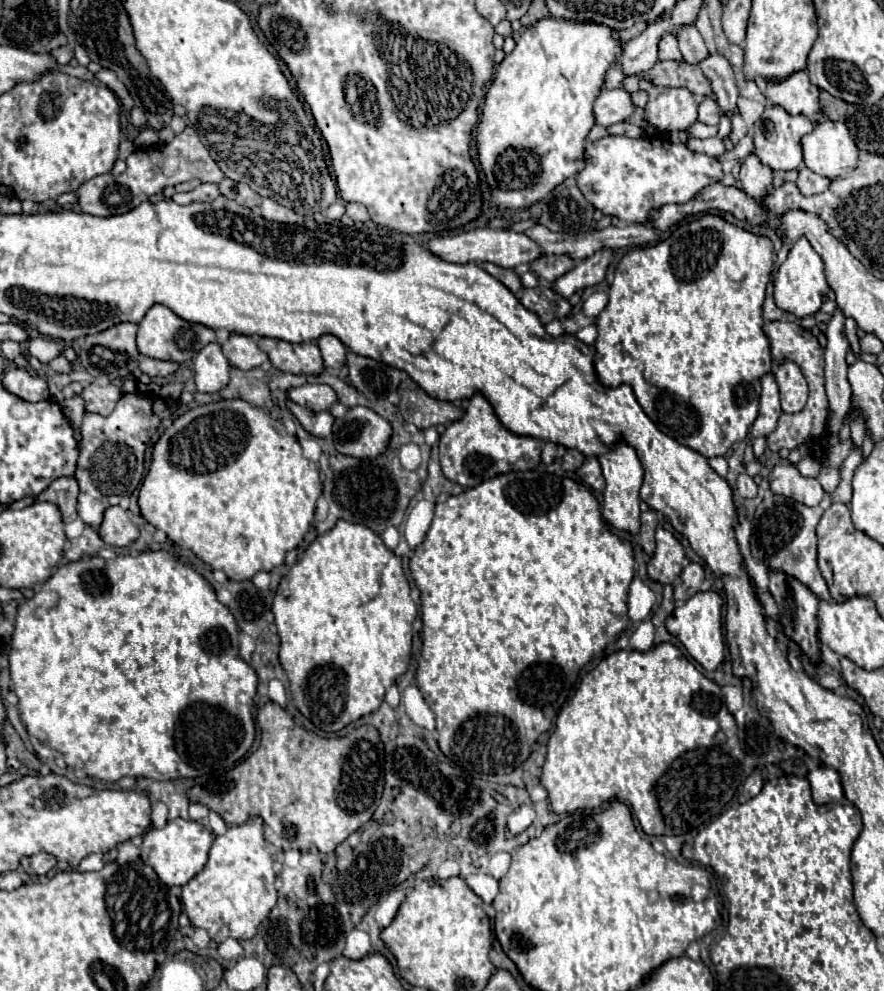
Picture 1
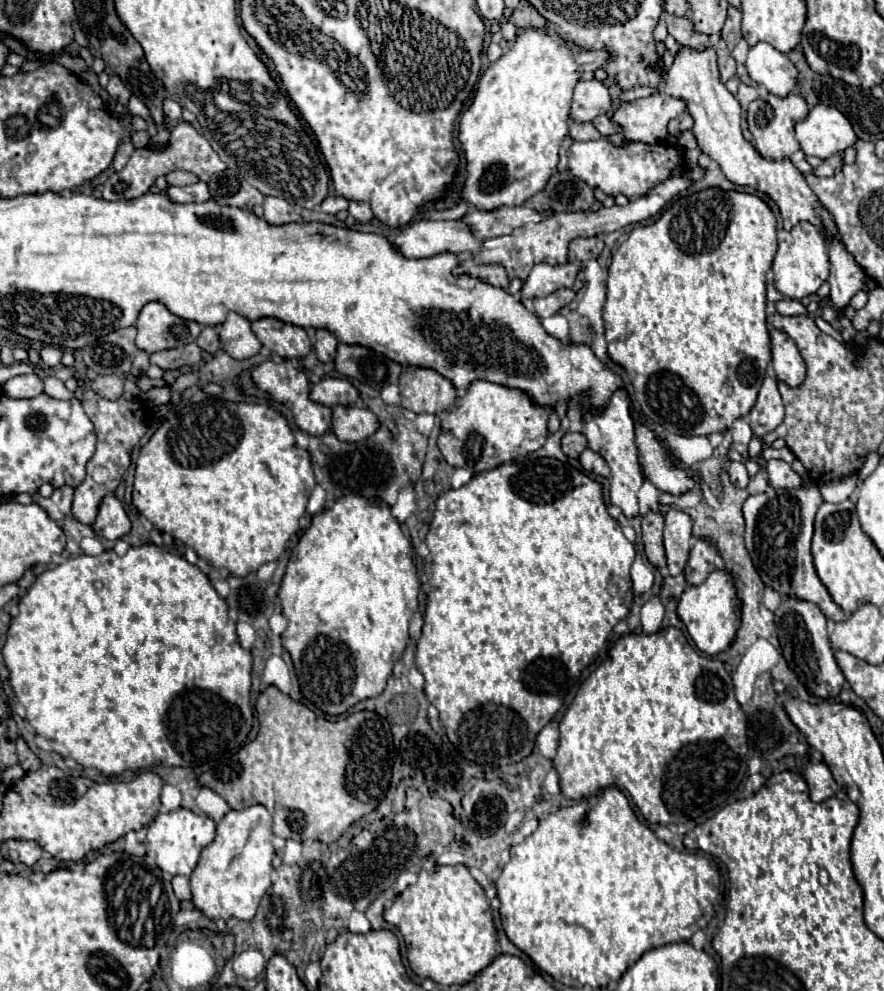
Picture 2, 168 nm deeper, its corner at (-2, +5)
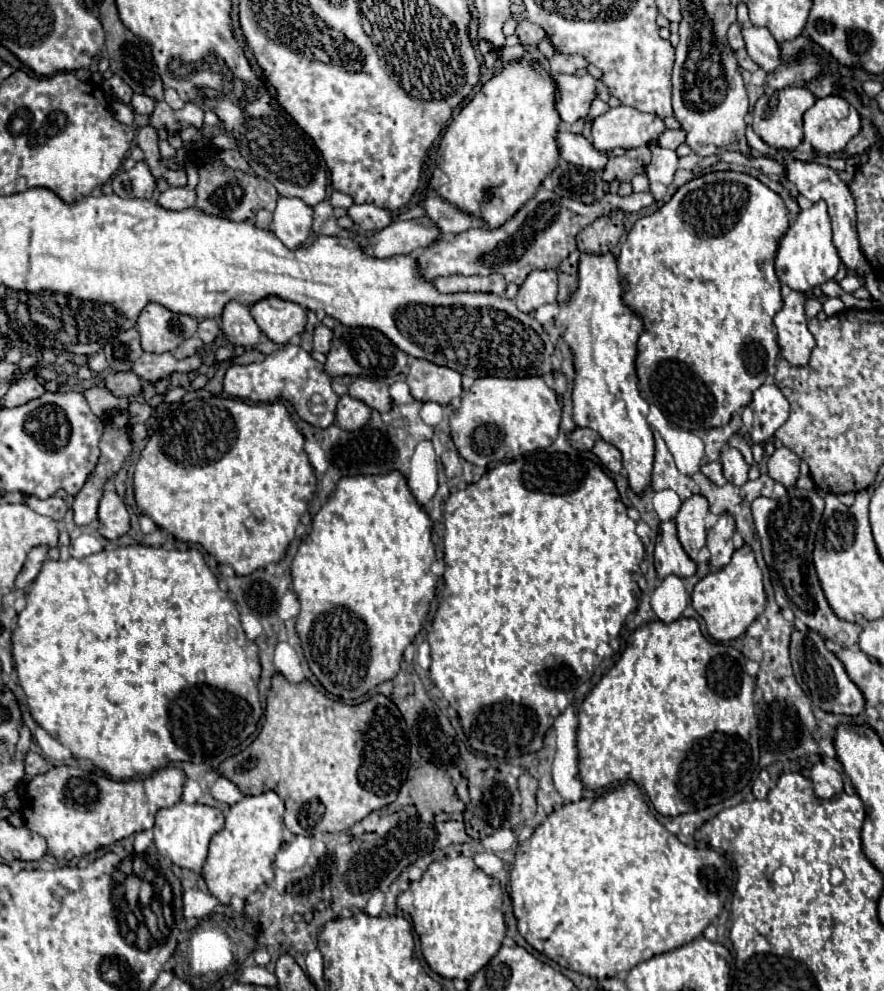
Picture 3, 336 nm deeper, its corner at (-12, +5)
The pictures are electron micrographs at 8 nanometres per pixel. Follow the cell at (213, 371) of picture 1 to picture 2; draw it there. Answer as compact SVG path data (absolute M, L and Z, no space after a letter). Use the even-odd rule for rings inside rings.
M205 326L203 328L203 332L197 338L197 346L201 350L205 350L207 354L211 354L211 356L215 356L221 350L221 342L219 342L219 336L217 336L213 326Z

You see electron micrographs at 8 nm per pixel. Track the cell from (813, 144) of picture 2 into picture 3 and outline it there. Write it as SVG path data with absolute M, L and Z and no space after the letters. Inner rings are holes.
M841 96L817 98L805 112L805 140L815 152L831 156L839 154L847 142L861 130L859 112Z

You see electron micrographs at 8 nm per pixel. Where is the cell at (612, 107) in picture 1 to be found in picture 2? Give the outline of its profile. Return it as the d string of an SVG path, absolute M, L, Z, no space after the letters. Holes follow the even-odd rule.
M581 82L575 88L573 96L573 116L575 122L593 122L597 116L603 116L607 112L613 112L613 98L609 88L599 82Z

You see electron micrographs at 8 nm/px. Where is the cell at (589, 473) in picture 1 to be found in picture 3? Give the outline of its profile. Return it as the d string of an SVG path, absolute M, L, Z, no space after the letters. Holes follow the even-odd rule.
M597 440L595 442L595 446L593 446L593 452L599 456L599 460L611 470L611 472L615 472L615 474L619 474L621 472L621 452L613 446L613 444L609 444L609 442L605 442L605 440Z

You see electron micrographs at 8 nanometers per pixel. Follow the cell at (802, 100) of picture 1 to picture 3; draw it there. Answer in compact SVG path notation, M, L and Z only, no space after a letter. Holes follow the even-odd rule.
M749 22L741 26L741 32L747 44L747 54L753 58L753 62L757 62L765 72L771 72L771 68L779 66L779 60L781 60L779 44L767 28L753 26Z

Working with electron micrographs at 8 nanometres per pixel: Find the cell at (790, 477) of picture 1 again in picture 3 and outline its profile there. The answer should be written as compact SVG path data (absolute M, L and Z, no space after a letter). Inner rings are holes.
M781 446L777 448L771 456L769 456L769 462L767 462L767 468L769 468L769 476L783 484L785 488L789 488L791 484L795 484L795 480L799 478L799 456L793 454L789 448Z

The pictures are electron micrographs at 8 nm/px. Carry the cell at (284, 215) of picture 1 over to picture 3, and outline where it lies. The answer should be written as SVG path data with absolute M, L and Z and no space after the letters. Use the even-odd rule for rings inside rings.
M285 198L277 200L277 208L273 212L271 232L291 250L297 250L309 242L313 226L313 208L307 206L301 198Z

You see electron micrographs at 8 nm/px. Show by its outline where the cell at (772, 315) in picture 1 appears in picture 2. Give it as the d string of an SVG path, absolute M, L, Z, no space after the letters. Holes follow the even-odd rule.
M783 298L779 302L775 302L775 308L781 316L795 316L795 314L805 314L805 306L797 300L789 300L789 298Z

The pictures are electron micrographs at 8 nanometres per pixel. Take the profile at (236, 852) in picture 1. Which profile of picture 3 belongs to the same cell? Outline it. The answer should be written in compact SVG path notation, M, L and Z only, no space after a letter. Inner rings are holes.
M273 790L263 792L259 796L243 796L241 802L237 802L229 808L229 812L225 816L225 828L211 838L209 856L203 864L203 878L207 882L207 888L215 898L219 898L221 904L229 904L231 896L239 896L245 900L261 884L271 882L273 860L283 844L283 810L285 810L283 800Z

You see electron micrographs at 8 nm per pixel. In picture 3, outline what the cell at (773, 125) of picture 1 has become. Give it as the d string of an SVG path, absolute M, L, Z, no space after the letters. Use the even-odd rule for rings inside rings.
M787 86L773 94L765 94L753 106L753 124L751 126L773 148L793 150L803 140L803 112L807 112L807 108L811 108L813 102L815 102L815 96L805 86Z

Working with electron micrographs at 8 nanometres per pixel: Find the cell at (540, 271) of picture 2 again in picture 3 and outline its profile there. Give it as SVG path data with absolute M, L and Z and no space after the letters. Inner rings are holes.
M557 270L531 272L523 282L523 286L519 288L519 294L515 296L513 302L521 312L533 312L543 304L555 304L557 302Z

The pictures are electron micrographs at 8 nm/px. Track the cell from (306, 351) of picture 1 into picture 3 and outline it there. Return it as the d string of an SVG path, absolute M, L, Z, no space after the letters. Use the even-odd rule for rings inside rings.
M267 296L249 306L251 316L267 338L277 344L287 344L293 334L305 330L305 310L289 300L279 296Z

